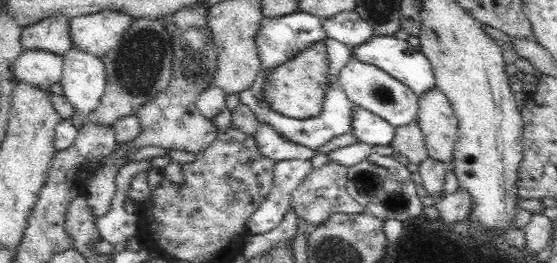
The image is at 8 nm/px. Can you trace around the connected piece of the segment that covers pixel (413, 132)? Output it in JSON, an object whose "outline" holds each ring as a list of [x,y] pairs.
{"outline":[[[417,119],[410,124],[394,127],[395,137],[389,146],[398,153],[398,156],[406,163],[420,164],[424,157],[428,156],[425,145],[425,136],[419,127]]]}

